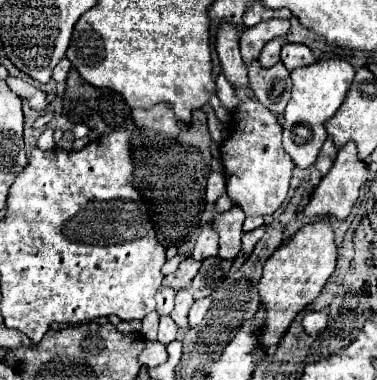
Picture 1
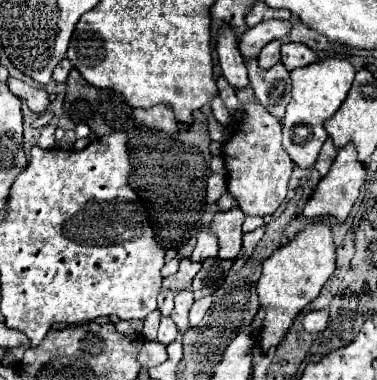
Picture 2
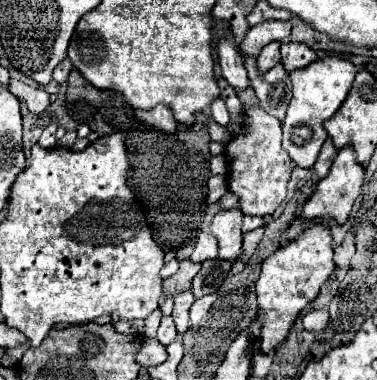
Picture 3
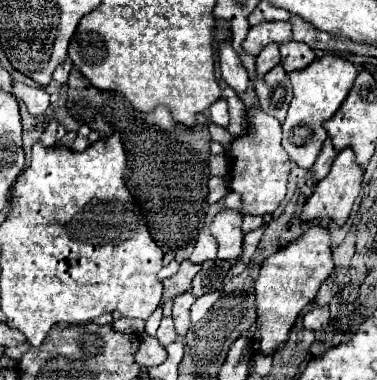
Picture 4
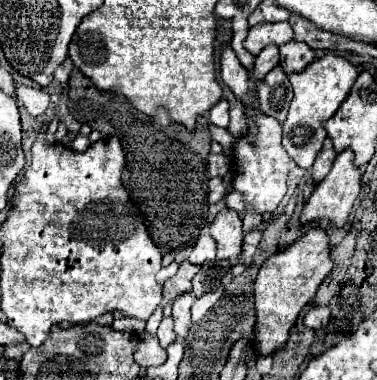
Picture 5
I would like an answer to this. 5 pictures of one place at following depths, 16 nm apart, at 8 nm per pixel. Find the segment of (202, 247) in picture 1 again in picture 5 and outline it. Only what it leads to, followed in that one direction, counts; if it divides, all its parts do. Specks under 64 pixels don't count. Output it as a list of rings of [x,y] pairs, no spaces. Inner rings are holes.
[[[204,234],[204,236],[198,238],[198,242],[196,242],[196,246],[194,246],[188,262],[192,262],[192,264],[204,264],[204,262],[208,262],[212,258],[216,258],[216,242],[214,242],[212,236]]]

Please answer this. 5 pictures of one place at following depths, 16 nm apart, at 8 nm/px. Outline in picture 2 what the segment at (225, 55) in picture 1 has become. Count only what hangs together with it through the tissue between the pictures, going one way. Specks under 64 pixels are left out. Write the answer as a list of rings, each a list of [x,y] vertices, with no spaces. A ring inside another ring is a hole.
[[[226,26],[220,40],[218,40],[218,60],[222,66],[222,76],[228,80],[228,84],[236,90],[242,90],[248,86],[248,74],[244,60],[240,56],[240,50],[236,46],[236,34],[232,26]]]

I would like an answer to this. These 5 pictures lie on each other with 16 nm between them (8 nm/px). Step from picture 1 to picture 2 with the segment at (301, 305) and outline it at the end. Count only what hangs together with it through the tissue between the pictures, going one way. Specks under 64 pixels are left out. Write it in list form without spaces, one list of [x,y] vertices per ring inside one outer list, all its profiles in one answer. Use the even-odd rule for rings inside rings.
[[[326,222],[306,226],[294,240],[290,240],[286,246],[278,248],[270,258],[264,260],[262,276],[256,282],[258,302],[264,310],[262,330],[258,338],[262,352],[276,348],[284,340],[300,310],[320,294],[320,288],[334,272],[334,266],[334,242],[330,226]]]

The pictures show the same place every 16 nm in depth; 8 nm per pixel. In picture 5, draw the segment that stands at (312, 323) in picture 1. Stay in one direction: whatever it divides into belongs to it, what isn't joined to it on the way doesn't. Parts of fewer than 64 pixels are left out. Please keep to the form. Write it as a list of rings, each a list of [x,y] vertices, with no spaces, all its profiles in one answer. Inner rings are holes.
[[[314,306],[304,316],[304,324],[312,330],[318,330],[320,326],[328,324],[328,320],[330,320],[330,308],[328,306]]]

